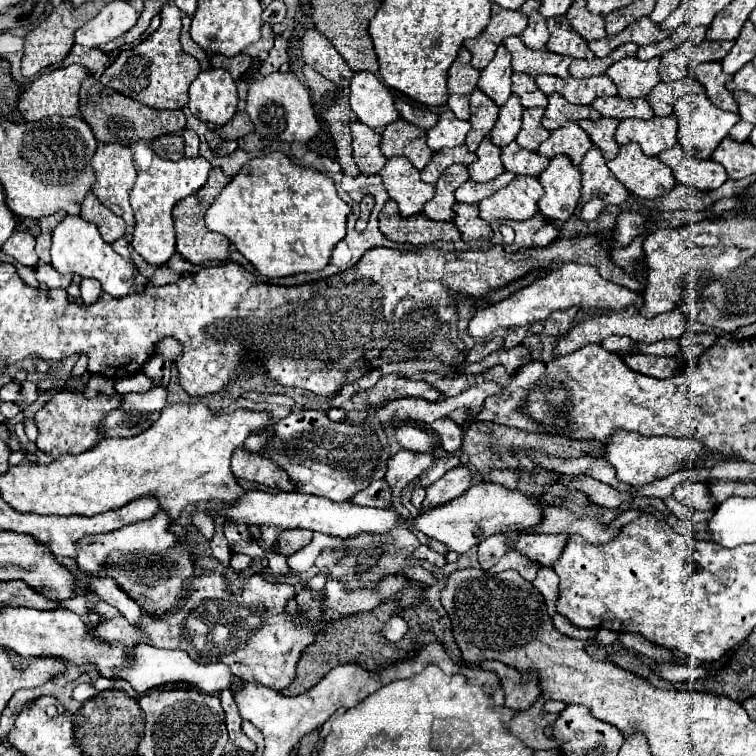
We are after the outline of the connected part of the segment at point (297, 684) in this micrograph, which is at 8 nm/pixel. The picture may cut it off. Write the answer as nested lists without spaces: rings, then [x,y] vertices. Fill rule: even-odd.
[[[386,600],[368,612],[358,612],[358,614],[352,614],[348,618],[338,618],[336,622],[328,622],[322,630],[316,632],[316,640],[304,648],[304,652],[298,660],[298,666],[296,666],[296,678],[290,682],[288,688],[282,690],[282,694],[284,696],[302,694],[304,690],[308,690],[310,686],[320,682],[320,678],[324,674],[328,674],[332,668],[336,668],[340,664],[360,662],[366,668],[378,668],[378,666],[396,662],[398,658],[392,658],[392,656],[400,656],[400,650],[396,648],[396,644],[388,642],[382,636],[384,624],[396,612],[398,612],[398,600]]]

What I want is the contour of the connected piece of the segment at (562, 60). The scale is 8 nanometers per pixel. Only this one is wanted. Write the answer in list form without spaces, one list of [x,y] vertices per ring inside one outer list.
[[[508,36],[504,40],[504,46],[512,54],[512,68],[514,72],[524,72],[528,76],[538,76],[538,74],[552,74],[560,78],[568,78],[568,66],[572,62],[570,56],[562,54],[552,54],[548,50],[530,50],[524,46],[524,42],[518,36]]]

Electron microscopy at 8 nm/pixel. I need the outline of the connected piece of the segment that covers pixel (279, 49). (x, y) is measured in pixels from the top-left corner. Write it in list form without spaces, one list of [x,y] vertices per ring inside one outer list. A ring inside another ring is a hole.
[[[276,36],[274,38],[274,48],[268,52],[268,58],[260,66],[260,72],[264,76],[272,74],[272,72],[280,70],[280,66],[286,64],[286,62],[288,62],[288,40],[282,38],[282,36]]]

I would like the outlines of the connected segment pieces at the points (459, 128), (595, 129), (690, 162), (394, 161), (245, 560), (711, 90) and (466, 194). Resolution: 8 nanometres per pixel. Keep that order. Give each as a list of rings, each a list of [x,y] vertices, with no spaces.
[[[452,110],[440,114],[440,120],[434,128],[428,130],[428,146],[438,152],[442,148],[460,146],[466,142],[466,134],[470,130],[468,120],[458,120]]]
[[[600,118],[598,122],[580,120],[578,124],[588,132],[594,146],[598,146],[602,150],[606,160],[612,160],[618,154],[618,144],[616,144],[614,134],[616,134],[616,128],[618,128],[620,120],[616,120],[616,118]]]
[[[680,144],[664,150],[658,154],[658,158],[672,170],[674,178],[686,186],[694,186],[698,190],[716,190],[726,180],[728,174],[724,166],[720,166],[714,160],[696,160],[684,152]]]
[[[394,156],[380,170],[384,188],[398,204],[400,214],[412,216],[422,212],[424,204],[434,196],[434,186],[420,180],[420,172],[404,156]]]
[[[233,553],[231,555],[230,567],[237,574],[241,574],[246,569],[251,568],[253,564],[254,561],[248,555],[240,554],[240,553]]]
[[[706,62],[706,64],[698,64],[696,66],[696,78],[700,80],[700,84],[706,88],[708,98],[720,106],[722,110],[728,112],[738,112],[738,104],[732,98],[732,92],[726,88],[726,80],[728,74],[722,72],[720,62]]]
[[[502,172],[500,176],[496,176],[494,180],[490,182],[484,182],[484,184],[478,184],[474,180],[468,180],[466,184],[462,184],[458,190],[456,190],[456,200],[458,202],[466,202],[466,204],[478,204],[482,198],[498,192],[500,188],[508,186],[510,180],[514,178],[512,172]]]

